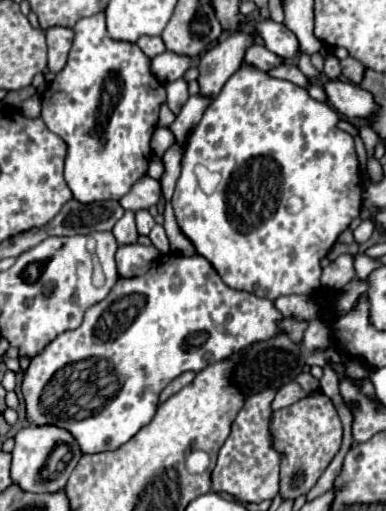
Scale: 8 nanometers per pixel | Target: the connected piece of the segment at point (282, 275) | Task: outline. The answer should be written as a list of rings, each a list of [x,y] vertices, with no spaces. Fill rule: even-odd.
[[[240,67],[228,79],[228,83],[222,87],[218,97],[214,99],[214,103],[206,109],[202,121],[196,125],[196,129],[186,139],[186,149],[184,149],[184,157],[182,157],[182,173],[180,173],[180,179],[176,183],[176,191],[172,197],[174,215],[176,215],[180,231],[192,241],[196,253],[202,255],[204,259],[208,259],[210,265],[220,275],[220,279],[226,285],[230,285],[232,289],[248,291],[248,293],[254,293],[254,295],[270,299],[270,301],[274,301],[276,297],[282,297],[282,295],[312,295],[320,289],[320,275],[322,275],[320,261],[328,255],[328,251],[336,243],[338,235],[348,229],[352,219],[358,217],[360,209],[362,209],[362,177],[360,177],[358,157],[354,151],[354,141],[352,141],[352,135],[340,131],[336,127],[336,123],[338,123],[338,113],[328,103],[320,103],[320,101],[312,99],[306,93],[306,89],[302,89],[290,81],[268,77],[268,73],[264,73],[264,71]],[[196,165],[206,165],[206,169],[220,173],[222,179],[212,195],[204,195],[204,191],[198,187],[198,179],[194,175]]]

